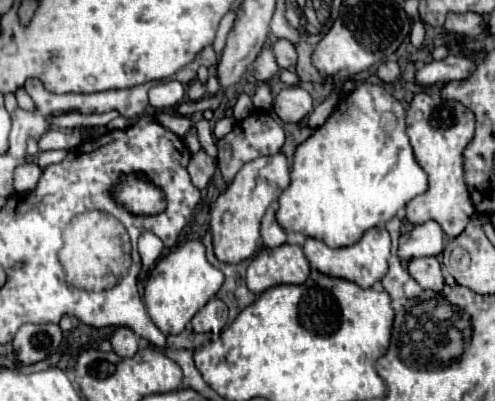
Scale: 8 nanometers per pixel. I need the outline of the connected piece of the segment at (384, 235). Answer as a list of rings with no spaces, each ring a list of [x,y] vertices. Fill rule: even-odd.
[[[374,226],[368,232],[364,232],[364,236],[356,244],[344,246],[344,248],[330,248],[330,246],[326,246],[320,240],[306,238],[306,242],[304,242],[304,256],[308,258],[310,266],[320,270],[322,274],[350,280],[350,282],[358,284],[360,288],[370,288],[374,282],[382,280],[382,276],[388,270],[390,234],[388,234],[388,230],[384,226]]]

